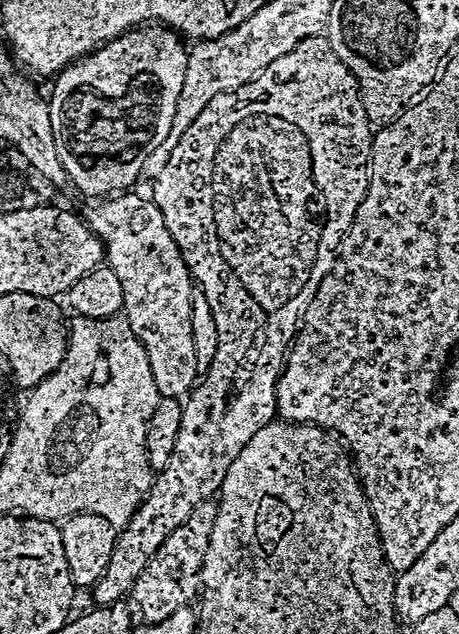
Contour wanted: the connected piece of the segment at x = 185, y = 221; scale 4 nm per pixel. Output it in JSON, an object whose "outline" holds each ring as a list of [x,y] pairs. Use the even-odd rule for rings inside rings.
{"outline":[[[321,34],[303,38],[293,49],[287,50],[281,57],[275,58],[269,65],[262,68],[253,80],[249,80],[232,92],[219,93],[217,97],[211,98],[206,108],[195,118],[195,122],[191,122],[191,126],[187,126],[185,133],[177,140],[177,145],[167,158],[167,166],[163,166],[161,173],[152,181],[153,205],[163,216],[163,222],[171,238],[175,238],[175,246],[179,246],[194,285],[207,298],[207,306],[211,306],[211,314],[215,318],[215,330],[219,330],[219,350],[215,350],[215,358],[211,366],[200,377],[196,387],[188,393],[189,401],[187,399],[184,401],[183,422],[179,422],[179,438],[175,438],[175,450],[167,466],[156,473],[153,485],[150,486],[141,505],[137,507],[133,517],[125,523],[124,528],[120,529],[115,542],[115,550],[111,550],[111,562],[107,562],[107,570],[103,570],[103,574],[92,586],[91,595],[93,595],[94,605],[116,604],[124,601],[132,593],[135,578],[143,574],[143,566],[151,562],[155,550],[163,546],[167,534],[171,534],[175,526],[183,523],[187,514],[191,514],[191,510],[199,506],[199,502],[216,497],[220,493],[223,478],[227,478],[227,470],[231,470],[231,462],[239,458],[239,450],[243,450],[243,446],[247,446],[247,442],[255,438],[255,434],[264,424],[270,423],[277,416],[277,379],[281,377],[281,369],[285,367],[289,346],[297,335],[305,308],[313,301],[319,282],[323,282],[323,278],[333,268],[334,260],[338,259],[341,239],[345,237],[345,231],[351,226],[353,215],[357,212],[369,185],[371,125],[360,106],[361,97],[357,90],[357,80],[329,48],[328,39]]]}

